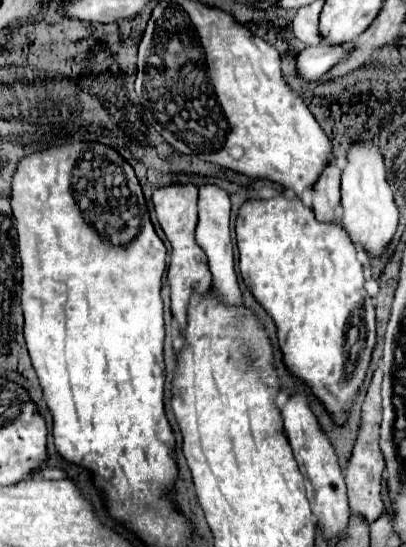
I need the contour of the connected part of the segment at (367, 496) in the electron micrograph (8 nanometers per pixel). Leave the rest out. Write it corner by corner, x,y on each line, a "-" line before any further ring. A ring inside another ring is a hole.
377,369
373,375
373,381
369,385
365,403
363,403
363,421
357,435
357,443
353,447
353,455
349,461
349,467
345,471
345,483
347,483
347,495
349,495
349,507
355,515
363,517
365,523
373,523
383,515
383,497
381,497
381,475
385,469
383,453
379,449
379,425
381,425
381,377
383,371

